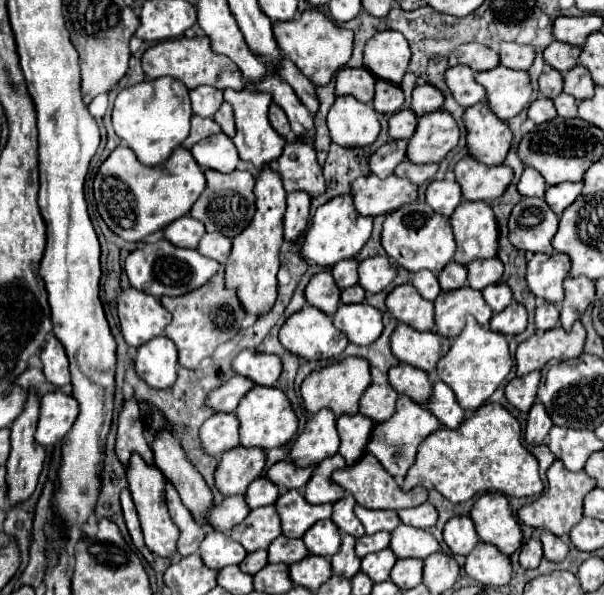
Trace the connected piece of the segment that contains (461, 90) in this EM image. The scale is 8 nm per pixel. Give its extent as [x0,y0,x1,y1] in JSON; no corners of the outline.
[445,66,485,108]

